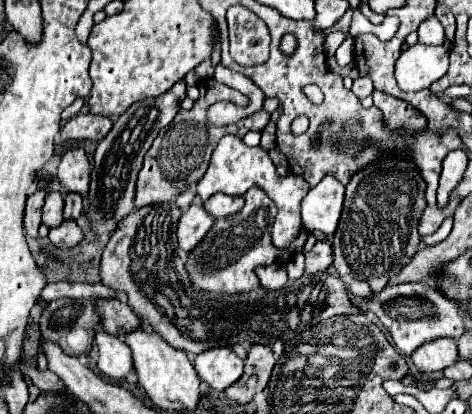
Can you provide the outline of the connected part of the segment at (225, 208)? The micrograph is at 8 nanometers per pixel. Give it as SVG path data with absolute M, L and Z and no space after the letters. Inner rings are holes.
M213 194L207 202L203 202L203 208L213 214L215 218L225 218L241 210L245 200L241 196L227 196L227 194Z

